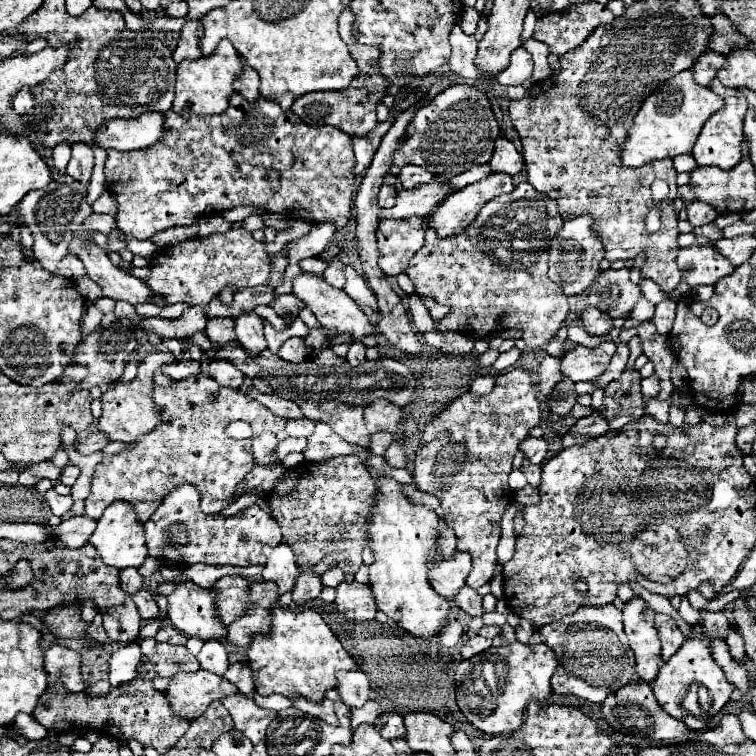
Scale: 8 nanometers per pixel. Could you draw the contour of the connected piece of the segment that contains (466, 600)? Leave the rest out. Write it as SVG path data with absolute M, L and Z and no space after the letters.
M462 587L462 591L458 591L458 595L454 597L456 605L466 611L470 617L480 617L484 615L484 607L482 607L482 597L472 589L472 587Z

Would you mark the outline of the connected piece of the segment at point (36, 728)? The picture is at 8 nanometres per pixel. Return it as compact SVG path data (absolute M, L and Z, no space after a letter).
M18 715L18 723L14 725L20 725L18 729L18 735L22 735L26 741L40 741L40 739L46 739L48 737L48 731L46 727L42 727L32 715Z

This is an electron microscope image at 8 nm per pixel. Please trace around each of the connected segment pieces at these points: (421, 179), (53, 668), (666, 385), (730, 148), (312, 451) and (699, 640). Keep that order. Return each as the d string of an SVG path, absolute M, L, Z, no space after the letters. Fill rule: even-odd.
M406 165L398 177L400 177L404 189L416 189L424 183L430 183L430 179L434 179L434 175L430 175L424 167L418 167L418 165L414 165L414 167Z
M48 647L44 653L44 663L50 683L60 679L68 691L82 691L84 683L80 679L80 653L74 653L68 647Z
M644 323L638 327L638 337L642 339L642 349L644 349L644 355L648 359L654 361L656 365L656 373L660 375L660 381L662 381L662 389L660 393L656 395L658 401L666 401L670 397L670 393L674 391L674 385L670 381L670 363L674 359L670 347L668 347L668 341L666 337L662 337L656 327L652 323Z
M714 79L710 83L710 89L714 93L718 93L724 99L726 105L706 121L706 125L702 127L702 131L700 131L698 139L696 139L692 155L694 155L694 159L696 159L696 163L700 167L708 167L708 165L712 167L714 165L714 167L720 167L720 169L730 169L730 167L736 167L740 163L740 159L742 159L742 141L744 141L742 123L744 123L744 115L748 111L748 103L746 103L746 97L744 97L742 91L728 89L718 79Z
M316 423L316 429L304 451L304 457L310 463L320 463L338 455L360 455L360 451L368 451L368 449L354 447L346 443L342 437L338 437L334 431L330 431L326 423Z
M706 635L686 639L684 645L664 663L652 683L654 695L660 703L660 707L684 721L690 729L702 729L704 723L708 723L730 699L730 693L734 691L734 685L730 685L722 673L722 669L716 665L710 653L710 639ZM704 691L708 693L708 699L704 701Z

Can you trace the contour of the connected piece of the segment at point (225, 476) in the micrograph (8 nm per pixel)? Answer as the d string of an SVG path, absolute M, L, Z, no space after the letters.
M190 375L182 381L178 381L172 387L156 387L154 389L154 403L162 411L162 423L154 427L148 435L138 439L136 443L128 445L128 451L120 455L104 455L102 463L96 465L94 477L92 477L92 491L86 497L86 515L92 519L100 519L104 509L118 501L130 501L136 511L138 519L146 523L150 515L160 507L162 499L178 485L192 483L198 487L202 495L202 509L204 513L220 513L226 507L230 507L236 501L236 487L244 481L244 477L254 467L252 457L252 439L232 439L226 433L226 427L232 421L246 421L256 431L280 431L286 427L286 419L276 417L268 407L262 407L262 403L242 395L239 390L220 387L212 377L208 375Z

